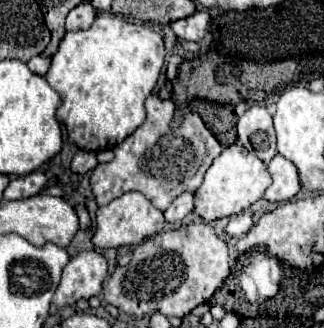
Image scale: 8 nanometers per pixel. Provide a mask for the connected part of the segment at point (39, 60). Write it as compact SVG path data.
M36 56L36 58L30 58L30 60L28 60L28 68L30 68L34 74L40 74L40 76L46 74L48 66L50 66L50 58Z

